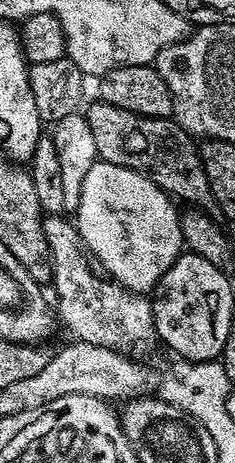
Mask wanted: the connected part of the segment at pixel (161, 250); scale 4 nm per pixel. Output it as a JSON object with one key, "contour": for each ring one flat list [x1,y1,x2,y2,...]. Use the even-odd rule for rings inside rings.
{"contour":[[96,161,85,176,85,185,81,185,81,201,73,212,73,222,79,228,90,258,98,266,100,263,110,278,131,291,147,293,159,284,159,278,175,264,184,250,183,224,180,212,175,212,174,205,172,196,159,188,150,175,121,165]]}

